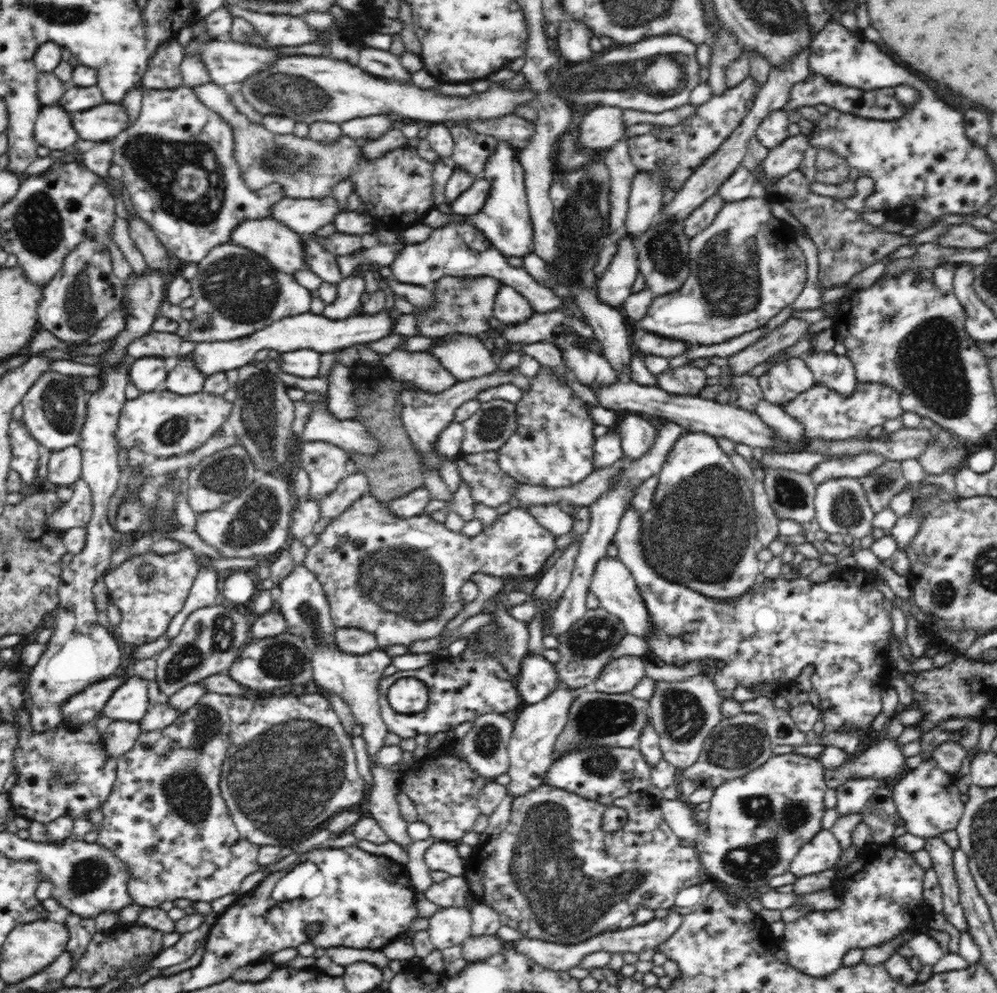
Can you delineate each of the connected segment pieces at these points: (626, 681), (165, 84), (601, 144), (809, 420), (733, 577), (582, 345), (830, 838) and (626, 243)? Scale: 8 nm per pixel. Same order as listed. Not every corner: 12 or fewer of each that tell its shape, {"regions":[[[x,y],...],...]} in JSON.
{"regions":[[[641,657],[610,660],[591,686],[626,694],[645,676]],[[177,39],[162,42],[147,63],[144,89],[182,87],[185,57]],[[594,107],[580,126],[580,149],[628,139],[623,111]],[[858,382],[852,396],[815,383],[792,418],[824,444],[864,438],[903,413],[897,390]],[[687,433],[640,512],[646,561],[734,601],[754,590],[751,484]],[[573,329],[553,336],[576,379],[588,387],[618,379]],[[822,829],[802,846],[789,870],[801,877],[834,869],[842,853]],[[628,234],[597,282],[602,304],[622,308],[639,273]]]}

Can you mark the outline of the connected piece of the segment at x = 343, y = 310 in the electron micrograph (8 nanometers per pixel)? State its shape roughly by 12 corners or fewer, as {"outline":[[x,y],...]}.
{"outline":[[364,275],[342,279],[322,315],[342,320],[358,313]]}

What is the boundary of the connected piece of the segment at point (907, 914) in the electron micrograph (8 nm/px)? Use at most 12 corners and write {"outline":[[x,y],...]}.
{"outline":[[892,843],[868,844],[838,871],[840,908],[785,923],[787,962],[811,977],[898,938],[934,966],[920,924],[925,870]]}

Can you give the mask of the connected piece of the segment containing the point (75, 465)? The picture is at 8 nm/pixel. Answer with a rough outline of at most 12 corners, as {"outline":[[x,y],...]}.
{"outline":[[79,446],[52,450],[47,479],[62,488],[82,477]]}

